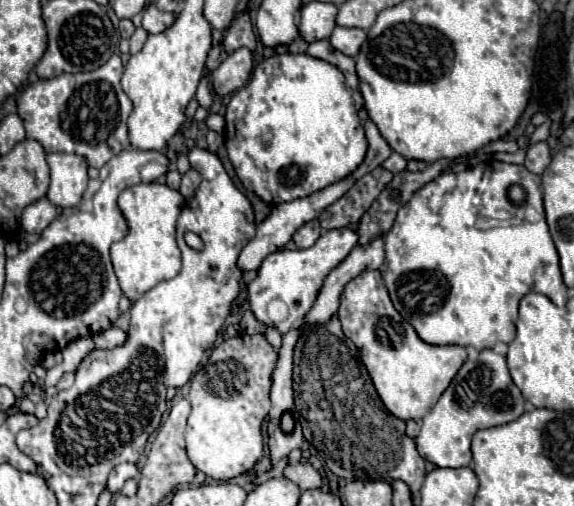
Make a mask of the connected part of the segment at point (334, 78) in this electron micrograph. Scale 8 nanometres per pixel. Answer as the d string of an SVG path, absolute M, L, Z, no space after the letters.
M283 53L263 59L253 69L249 83L231 95L225 113L225 145L229 159L241 183L259 195L267 205L279 205L297 197L307 197L331 183L353 173L365 153L367 139L351 91L337 67L323 59L313 59L307 53Z

